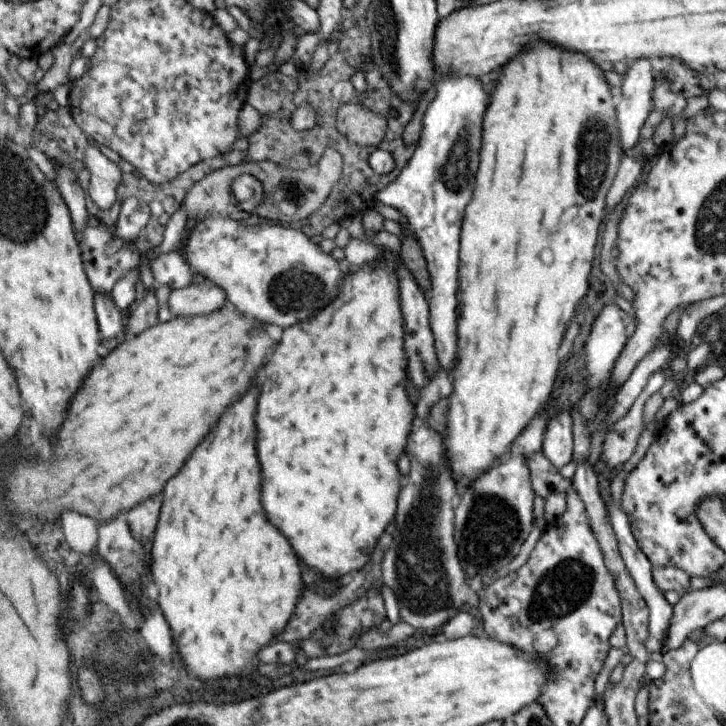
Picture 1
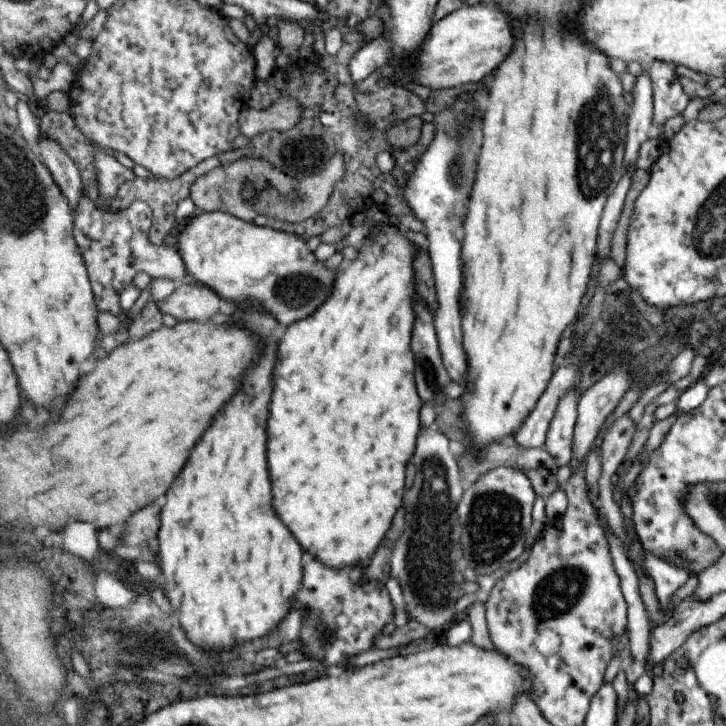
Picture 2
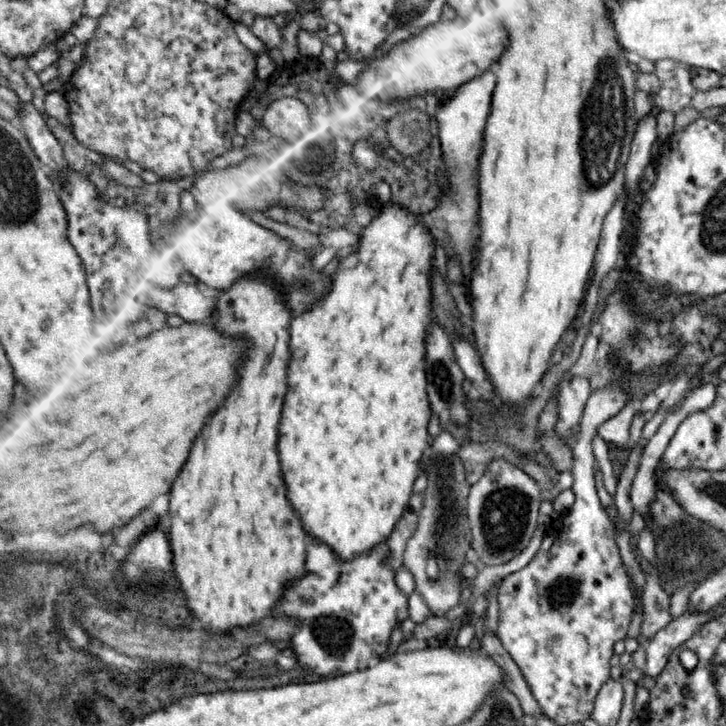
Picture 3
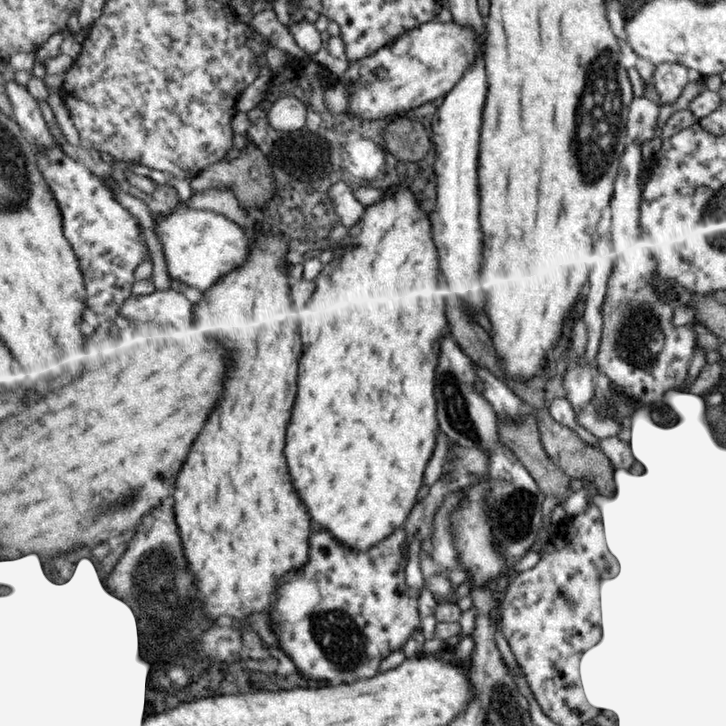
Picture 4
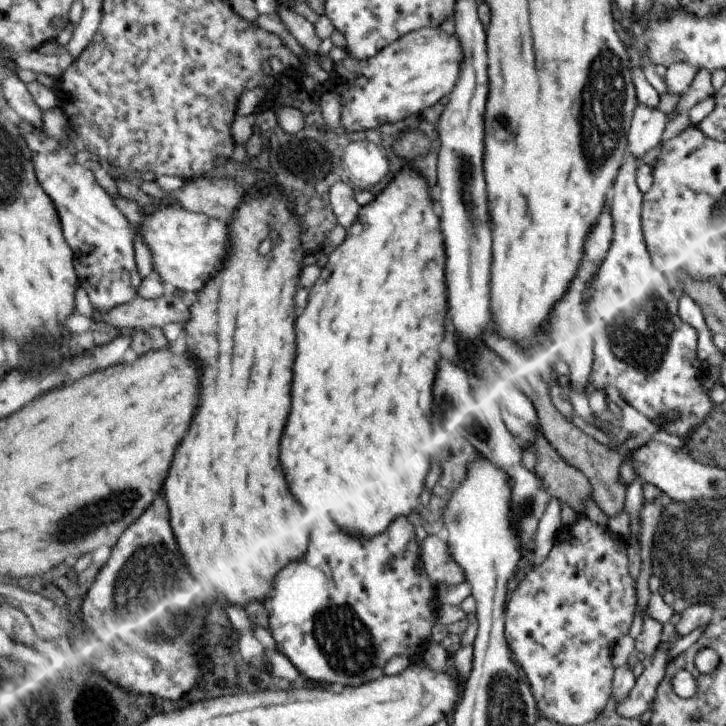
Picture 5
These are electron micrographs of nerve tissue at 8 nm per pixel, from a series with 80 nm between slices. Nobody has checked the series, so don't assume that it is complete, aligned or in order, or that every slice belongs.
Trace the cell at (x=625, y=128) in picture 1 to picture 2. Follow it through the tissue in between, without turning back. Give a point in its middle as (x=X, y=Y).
(x=641, y=116)

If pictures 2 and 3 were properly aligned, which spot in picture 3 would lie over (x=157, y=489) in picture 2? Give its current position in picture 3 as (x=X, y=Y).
(x=160, y=486)

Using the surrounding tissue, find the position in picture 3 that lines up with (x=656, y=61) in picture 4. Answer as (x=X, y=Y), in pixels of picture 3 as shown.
(x=665, y=57)

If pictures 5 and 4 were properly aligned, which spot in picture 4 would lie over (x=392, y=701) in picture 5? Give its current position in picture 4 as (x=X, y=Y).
(x=392, y=704)

